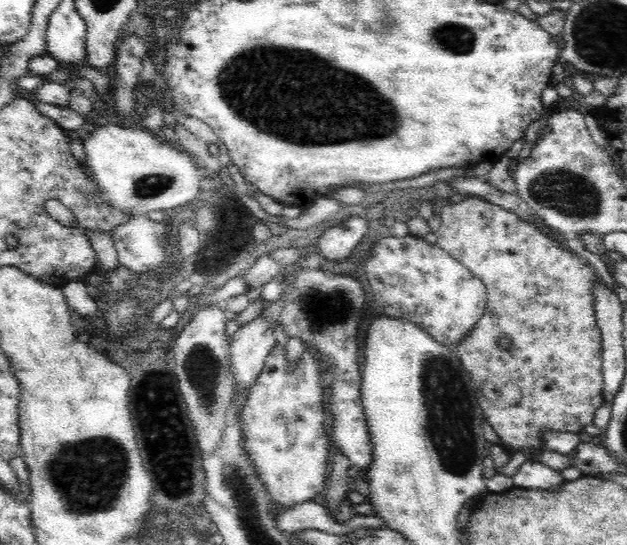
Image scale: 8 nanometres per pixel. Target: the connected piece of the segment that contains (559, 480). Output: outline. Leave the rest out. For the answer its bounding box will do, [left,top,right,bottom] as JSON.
[513,459,564,493]

